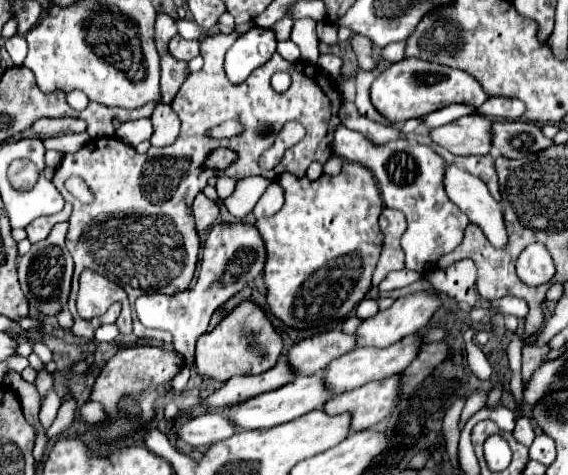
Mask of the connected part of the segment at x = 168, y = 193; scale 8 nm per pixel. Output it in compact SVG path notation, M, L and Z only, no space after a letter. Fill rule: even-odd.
M253 22L235 25L231 34L215 33L213 35L211 33L209 37L201 39L201 57L203 57L205 63L203 63L203 67L199 71L195 71L195 73L191 73L187 77L187 81L183 83L183 87L179 89L177 97L171 103L173 111L181 119L181 133L179 133L179 139L173 145L169 145L169 147L151 147L145 155L139 155L133 147L125 145L117 137L101 137L101 139L91 139L77 153L67 153L63 157L61 165L57 167L51 181L57 187L57 191L61 191L61 195L69 197L71 203L73 203L73 213L69 217L67 249L75 259L75 275L73 275L73 291L69 295L69 311L71 311L71 315L75 319L73 331L77 335L93 339L93 331L99 325L115 323L115 319L119 315L119 309L109 309L103 317L93 317L93 319L79 317L79 313L75 309L75 301L77 301L79 275L85 269L93 269L93 271L101 273L103 277L119 283L125 289L127 297L129 297L133 312L135 312L134 304L137 297L141 297L145 293L159 291L159 293L165 293L165 295L175 295L175 293L181 293L181 291L189 289L189 285L193 281L193 275L195 275L195 267L197 267L197 255L199 255L199 237L197 237L197 231L195 231L195 225L193 225L191 203L193 203L193 197L197 197L197 193L201 193L205 189L205 185L207 185L207 181L211 177L217 177L217 175L223 173L223 175L229 175L229 177L235 177L235 179L243 179L243 177L249 177L249 175L261 175L261 177L267 177L267 179L275 179L277 175L281 175L285 171L291 171L291 173L301 177L301 175L305 175L311 161L317 159L317 161L325 163L329 159L329 155L333 153L333 149L331 149L333 133L335 133L337 125L341 123L341 119L339 119L339 109L335 109L331 105L333 103L331 97L339 95L339 93L335 93L337 85L329 77L325 77L315 65L309 65L305 61L289 63L279 53L273 53L273 57L265 65L257 67L243 85L231 85L229 81L225 81L227 79L225 73L223 73L225 51L231 47L237 37L253 27ZM277 71L285 71L285 73L291 75L293 85L285 93L277 93L271 87L271 77ZM231 119L239 121L243 125L243 131L239 135L235 135L231 139L215 139L215 137L207 135L207 131L211 131L213 127L217 127L217 125L221 125L225 121L231 121ZM287 121L301 123L305 127L307 135L295 147L285 151L281 163L275 169L265 171L265 169L259 167L259 157L261 157L263 151L267 151L273 145L275 135L281 131L281 127ZM219 147L227 147L227 149L235 151L237 159L225 171L205 169L203 167L205 157L213 149L219 149ZM69 177L81 177L89 185L89 189L91 189L91 193L95 197L93 203L83 205L79 199L69 195L69 191L65 189L65 181Z

